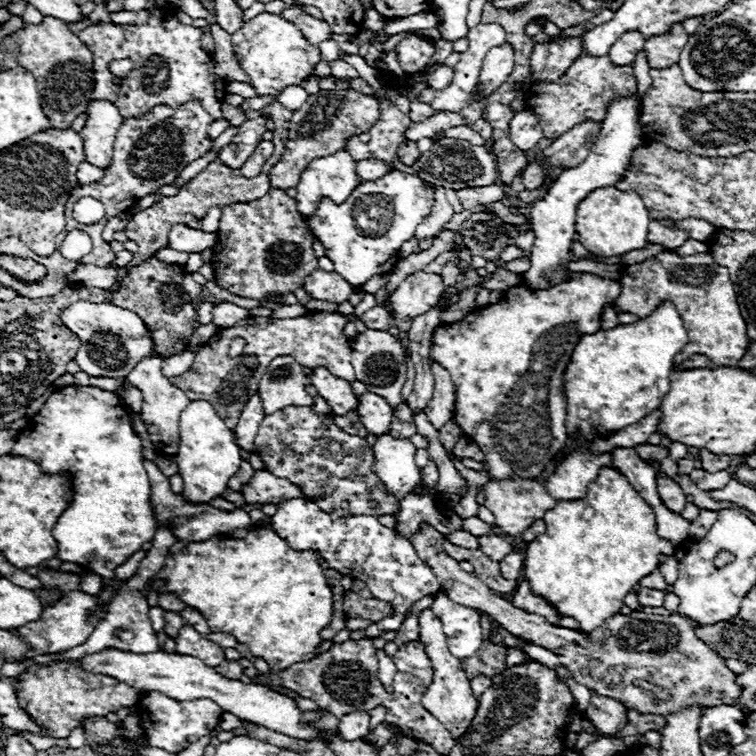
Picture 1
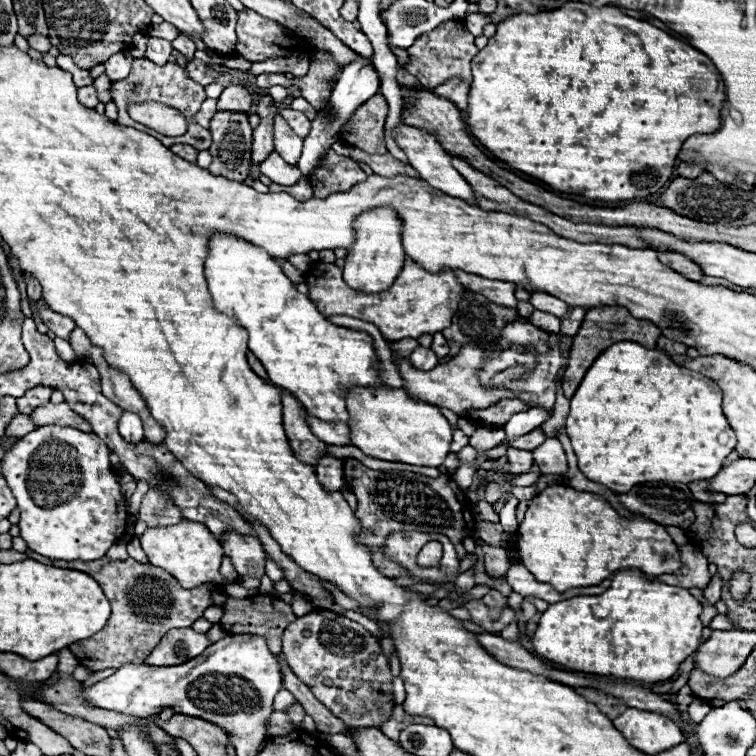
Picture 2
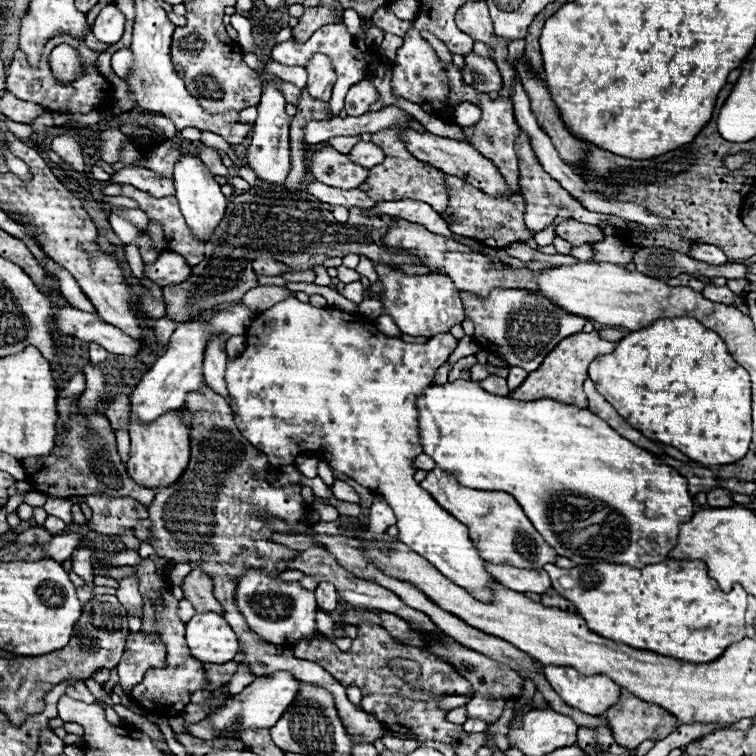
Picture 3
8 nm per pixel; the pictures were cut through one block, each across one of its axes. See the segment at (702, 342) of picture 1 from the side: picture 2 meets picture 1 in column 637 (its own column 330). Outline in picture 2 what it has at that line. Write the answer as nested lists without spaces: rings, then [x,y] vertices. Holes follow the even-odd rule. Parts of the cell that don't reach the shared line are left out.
[[[406,258],[402,272],[396,282],[378,294],[362,294],[348,288],[342,280],[342,268],[334,264],[324,264],[320,260],[312,262],[306,272],[306,284],[310,288],[310,298],[318,306],[324,316],[352,316],[370,324],[376,324],[388,342],[396,342],[402,338],[420,338],[422,334],[436,334],[450,326],[454,316],[454,308],[458,308],[458,300],[466,290],[452,270],[444,270],[438,274],[426,272],[412,258]]]

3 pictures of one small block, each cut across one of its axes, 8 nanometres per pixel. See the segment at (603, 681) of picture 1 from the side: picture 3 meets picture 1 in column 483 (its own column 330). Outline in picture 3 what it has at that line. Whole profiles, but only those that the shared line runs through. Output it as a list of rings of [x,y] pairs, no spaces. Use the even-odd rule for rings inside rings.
[[[320,582],[318,588],[316,588],[316,602],[318,602],[318,608],[322,612],[332,612],[338,604],[338,592],[334,588],[334,584],[330,582]]]

